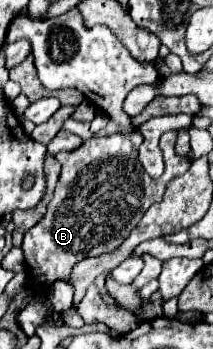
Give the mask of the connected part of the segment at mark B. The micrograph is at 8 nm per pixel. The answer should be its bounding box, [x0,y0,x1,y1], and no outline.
[21,131,191,291]

